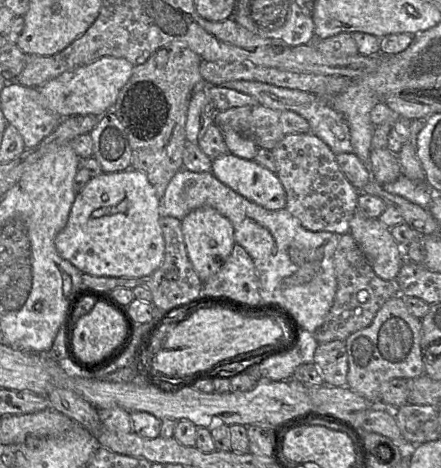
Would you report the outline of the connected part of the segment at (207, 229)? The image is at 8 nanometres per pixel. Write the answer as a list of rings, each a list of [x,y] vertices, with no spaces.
[[[200,207],[181,220],[181,229],[188,257],[204,283],[215,275],[230,256],[235,245],[234,228],[228,218],[211,207]]]

